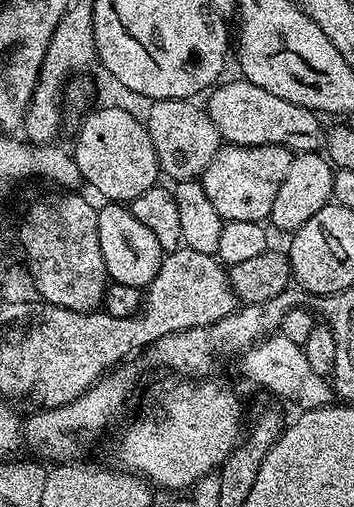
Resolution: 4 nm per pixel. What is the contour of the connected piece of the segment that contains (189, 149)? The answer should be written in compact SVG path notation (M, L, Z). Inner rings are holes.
M166 99L153 101L147 107L146 124L150 143L154 143L154 155L160 164L160 172L173 182L194 181L203 178L206 167L222 147L218 127L208 115L207 108L196 106L192 99Z

